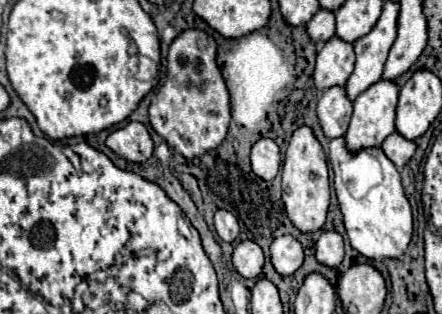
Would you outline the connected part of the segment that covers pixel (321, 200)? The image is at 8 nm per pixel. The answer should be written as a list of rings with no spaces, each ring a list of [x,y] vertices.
[[[299,127],[285,153],[283,161],[283,205],[287,211],[289,221],[301,233],[319,231],[327,219],[329,209],[329,177],[327,177],[327,163],[319,141],[315,139],[309,127]]]

